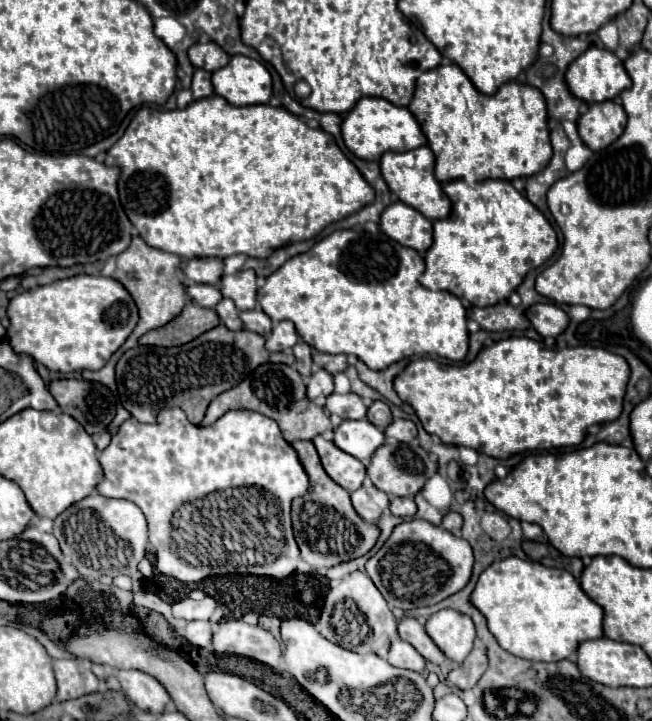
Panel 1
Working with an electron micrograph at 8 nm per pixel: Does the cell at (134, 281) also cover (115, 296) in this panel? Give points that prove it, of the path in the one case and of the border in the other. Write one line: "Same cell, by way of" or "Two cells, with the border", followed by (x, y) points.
Two cells, with the border (110, 361), (112, 355), (126, 342), (139, 322), (139, 310), (134, 297), (119, 280), (114, 278)

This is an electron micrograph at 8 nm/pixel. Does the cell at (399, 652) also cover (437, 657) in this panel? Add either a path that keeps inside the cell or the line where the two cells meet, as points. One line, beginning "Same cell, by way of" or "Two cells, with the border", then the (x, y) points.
Two cells, with the border (398, 636), (412, 644), (424, 657), (424, 660), (427, 660), (428, 665)

